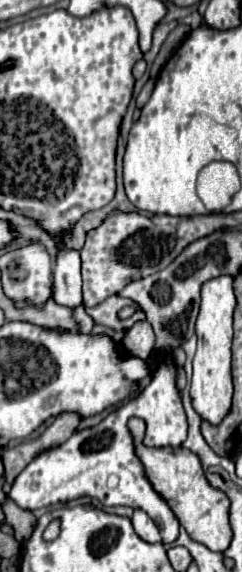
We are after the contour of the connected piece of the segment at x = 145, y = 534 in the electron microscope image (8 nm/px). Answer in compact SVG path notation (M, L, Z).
M136 510L134 516L132 516L132 526L134 526L134 532L146 540L146 542L160 542L160 532L156 528L156 524L150 520L150 516L142 510Z

